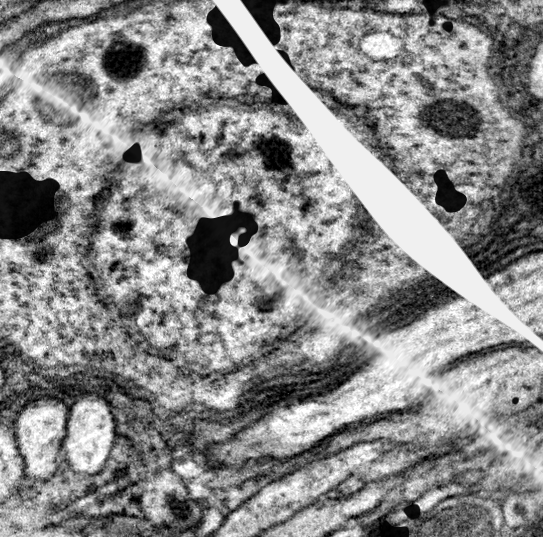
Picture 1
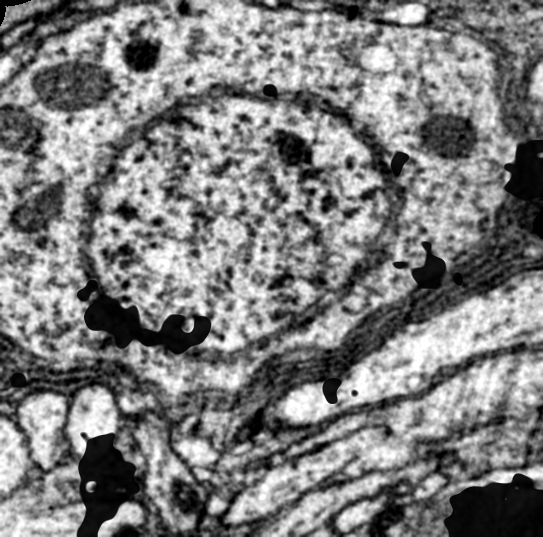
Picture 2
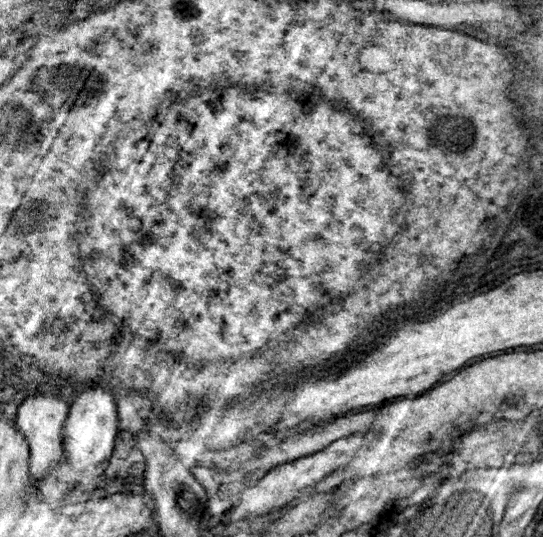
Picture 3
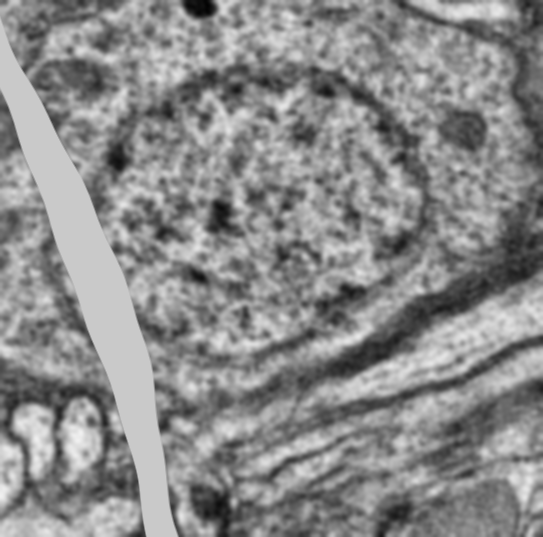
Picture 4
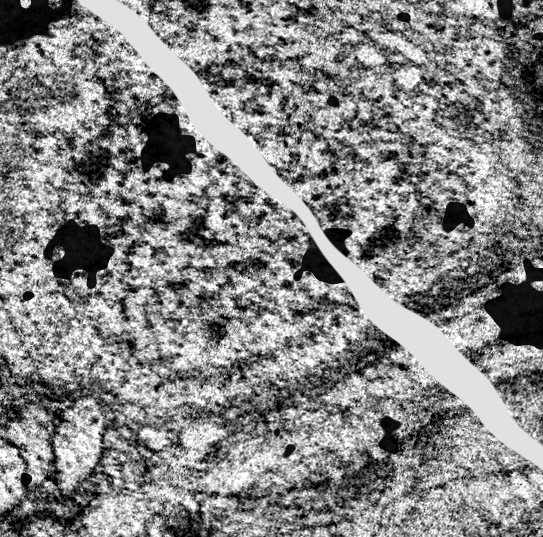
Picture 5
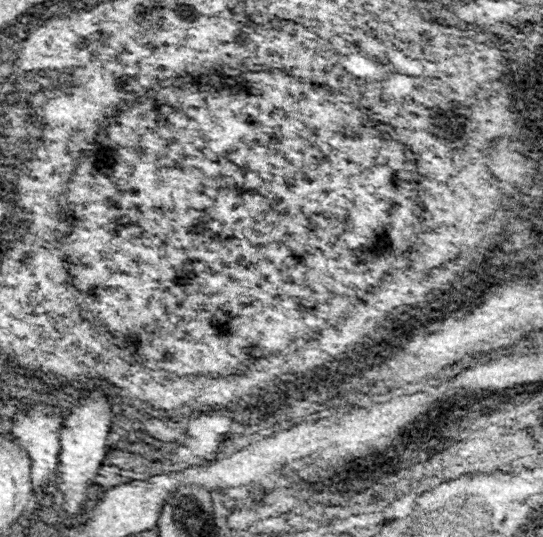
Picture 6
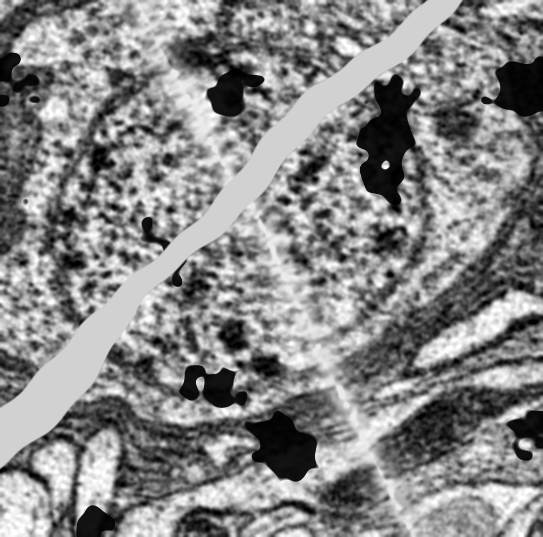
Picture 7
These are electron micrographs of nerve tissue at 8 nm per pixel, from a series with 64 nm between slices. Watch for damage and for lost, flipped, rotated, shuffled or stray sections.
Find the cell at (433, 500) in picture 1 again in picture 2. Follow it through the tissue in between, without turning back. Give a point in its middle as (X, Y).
(430, 486)

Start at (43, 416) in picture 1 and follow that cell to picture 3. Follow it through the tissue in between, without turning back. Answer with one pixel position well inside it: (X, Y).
(40, 419)

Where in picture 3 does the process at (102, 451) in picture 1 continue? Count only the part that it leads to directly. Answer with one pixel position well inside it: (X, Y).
(89, 434)

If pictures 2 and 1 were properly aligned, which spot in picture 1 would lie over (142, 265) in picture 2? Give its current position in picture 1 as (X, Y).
(137, 282)

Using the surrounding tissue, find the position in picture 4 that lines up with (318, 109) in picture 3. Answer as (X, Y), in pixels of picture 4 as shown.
(340, 102)

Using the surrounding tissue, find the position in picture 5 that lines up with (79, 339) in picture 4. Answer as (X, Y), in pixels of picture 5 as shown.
(91, 339)

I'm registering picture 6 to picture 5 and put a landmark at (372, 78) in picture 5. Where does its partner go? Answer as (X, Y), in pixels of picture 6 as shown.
(362, 88)

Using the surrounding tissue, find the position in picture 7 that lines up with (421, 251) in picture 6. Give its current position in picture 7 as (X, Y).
(423, 250)

